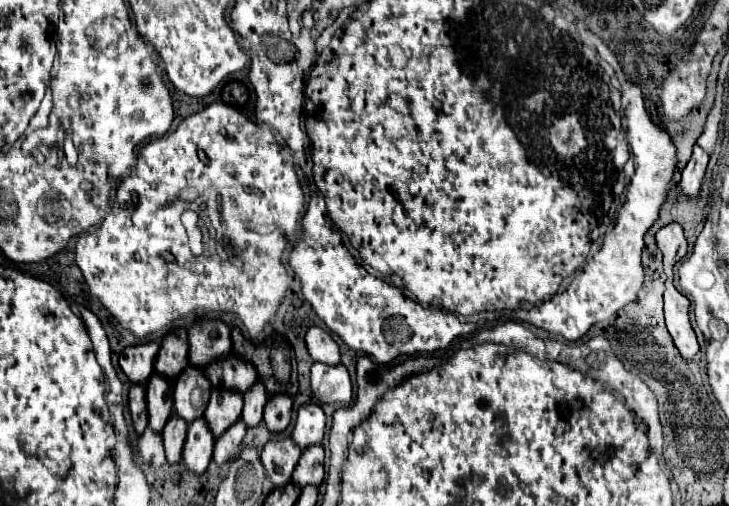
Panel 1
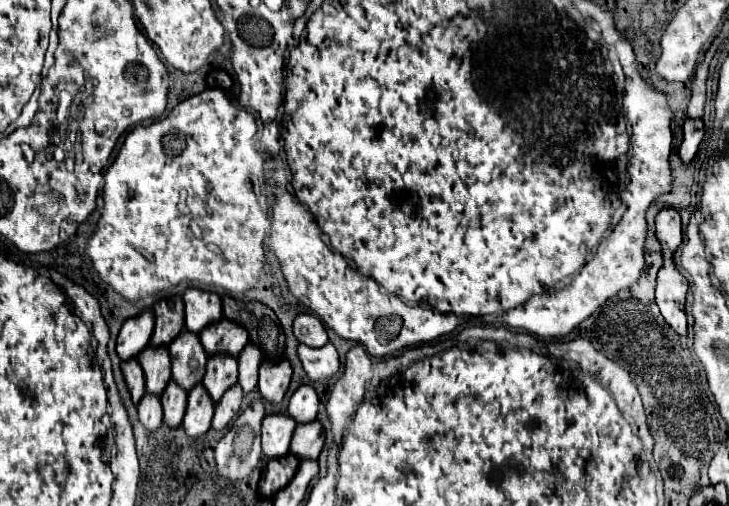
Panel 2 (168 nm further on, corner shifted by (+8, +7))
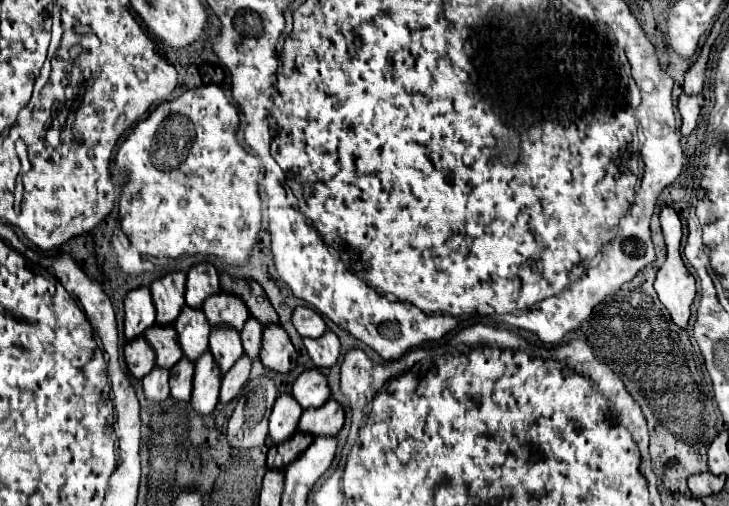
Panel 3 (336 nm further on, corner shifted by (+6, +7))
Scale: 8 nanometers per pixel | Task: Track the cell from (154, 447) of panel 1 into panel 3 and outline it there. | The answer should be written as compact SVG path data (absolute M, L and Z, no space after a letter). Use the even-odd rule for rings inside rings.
M154 367L154 369L142 379L146 399L150 399L150 401L154 401L154 403L162 403L164 399L168 399L168 395L170 395L168 377L170 377L170 369L164 371L164 367Z

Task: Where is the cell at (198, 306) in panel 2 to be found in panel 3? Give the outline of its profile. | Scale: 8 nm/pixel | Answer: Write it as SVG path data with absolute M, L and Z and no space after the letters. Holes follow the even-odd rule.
M204 263L192 265L188 271L188 281L186 281L186 305L200 309L202 303L216 293L220 293L216 269Z

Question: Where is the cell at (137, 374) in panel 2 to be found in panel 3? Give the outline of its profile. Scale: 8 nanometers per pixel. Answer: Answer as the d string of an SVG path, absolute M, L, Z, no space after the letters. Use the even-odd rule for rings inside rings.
M140 335L140 339L132 339L126 343L124 359L126 359L128 371L136 379L142 379L144 375L148 375L150 369L156 365L156 355L154 355L152 347L148 347L144 335Z

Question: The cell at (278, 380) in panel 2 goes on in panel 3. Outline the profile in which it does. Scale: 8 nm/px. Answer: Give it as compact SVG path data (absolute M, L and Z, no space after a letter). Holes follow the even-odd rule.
M264 327L262 331L262 347L260 347L260 361L268 371L276 371L286 375L296 363L296 351L290 343L288 333L276 327Z

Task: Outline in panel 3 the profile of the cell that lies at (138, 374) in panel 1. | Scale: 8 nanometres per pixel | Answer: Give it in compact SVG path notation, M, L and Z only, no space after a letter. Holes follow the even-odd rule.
M148 287L132 289L124 297L124 311L126 311L124 333L126 333L128 341L142 335L148 327L152 327L156 323L156 309L154 309Z

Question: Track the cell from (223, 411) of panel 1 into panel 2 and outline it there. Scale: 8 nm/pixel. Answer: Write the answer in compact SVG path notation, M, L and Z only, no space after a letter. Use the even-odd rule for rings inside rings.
M214 355L208 359L202 385L208 391L210 399L218 403L218 399L222 399L222 395L236 383L236 379L238 379L238 361L230 355Z

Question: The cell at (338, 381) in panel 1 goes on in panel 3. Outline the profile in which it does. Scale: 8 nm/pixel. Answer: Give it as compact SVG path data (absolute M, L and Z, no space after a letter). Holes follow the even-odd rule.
M326 331L320 339L304 339L306 351L318 369L332 367L340 355L340 339L336 333Z

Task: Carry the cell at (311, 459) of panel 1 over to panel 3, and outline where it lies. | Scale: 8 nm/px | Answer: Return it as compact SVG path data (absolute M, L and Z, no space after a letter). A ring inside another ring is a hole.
M332 397L324 407L310 407L302 413L298 429L312 435L336 435L344 425L344 407Z

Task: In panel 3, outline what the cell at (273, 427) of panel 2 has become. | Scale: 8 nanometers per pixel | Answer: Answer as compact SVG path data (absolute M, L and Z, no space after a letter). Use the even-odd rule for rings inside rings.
M280 393L272 413L270 413L270 437L274 443L282 443L290 439L296 431L296 423L300 421L302 407L292 399L290 393Z

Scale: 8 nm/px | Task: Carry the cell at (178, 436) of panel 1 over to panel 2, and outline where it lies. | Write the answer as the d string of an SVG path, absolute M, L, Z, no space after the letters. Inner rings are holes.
M170 381L160 399L164 407L164 425L170 429L180 427L186 409L186 391L180 389L174 381Z

